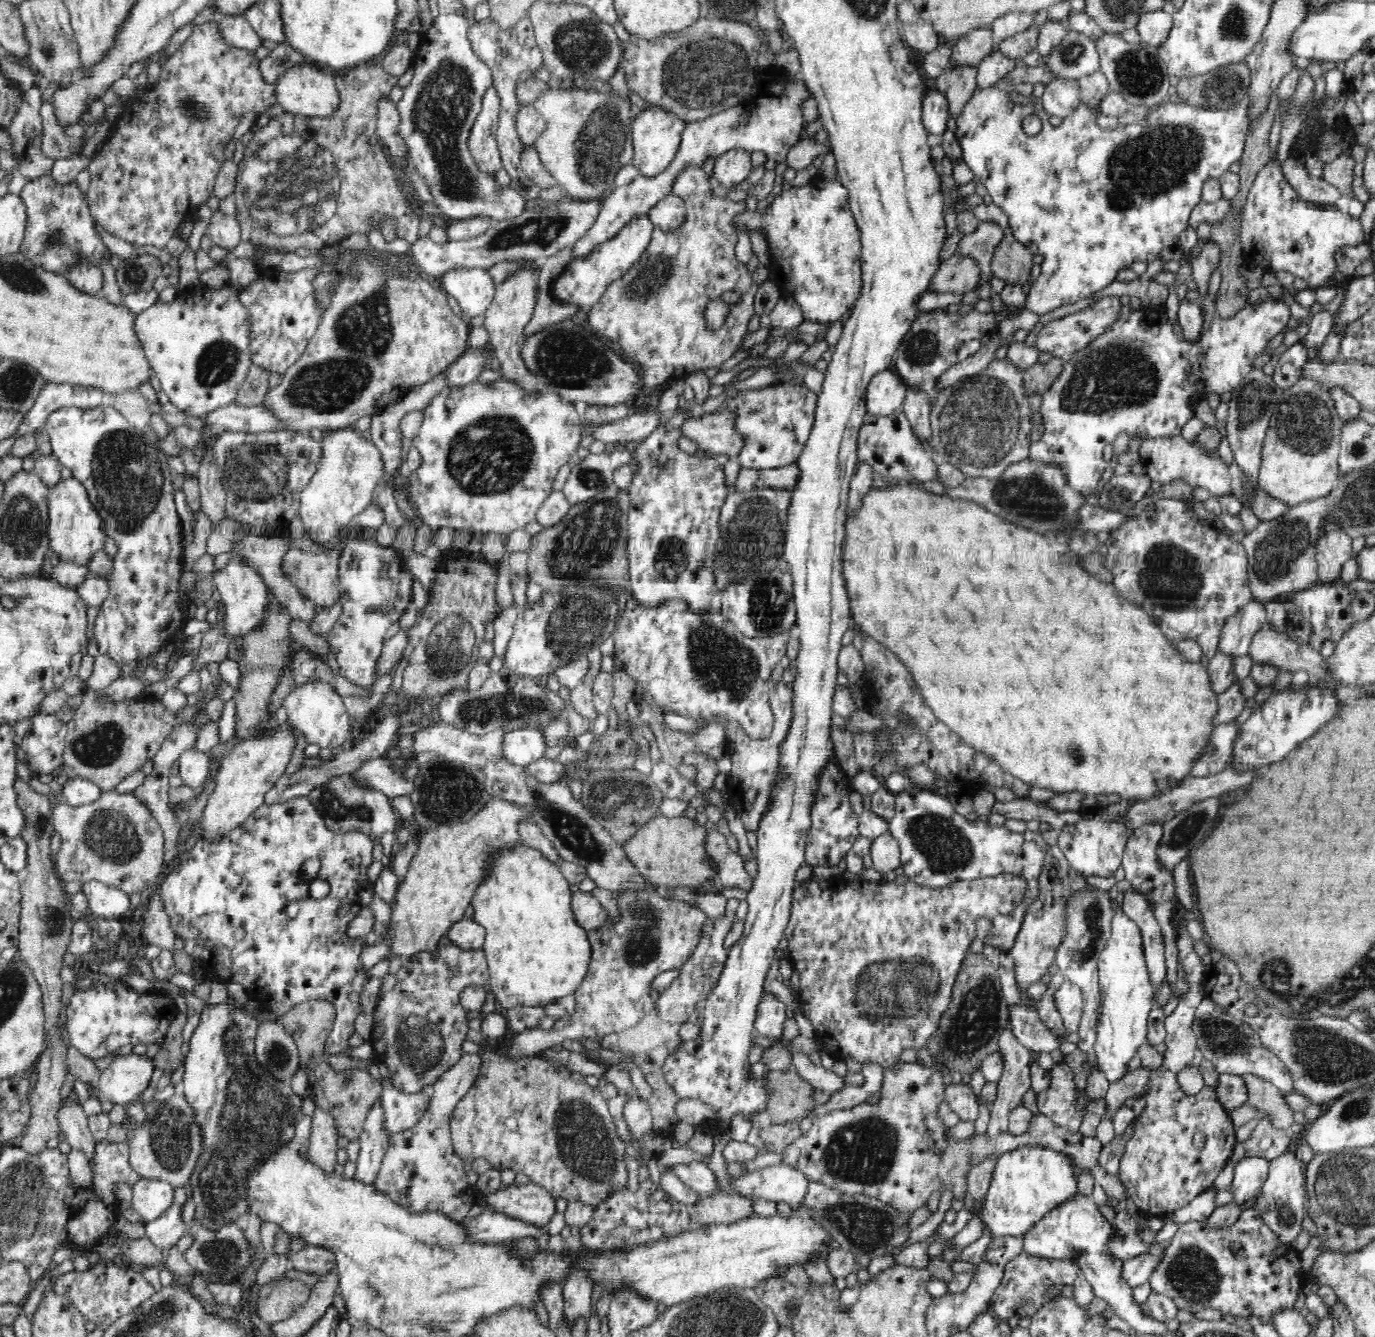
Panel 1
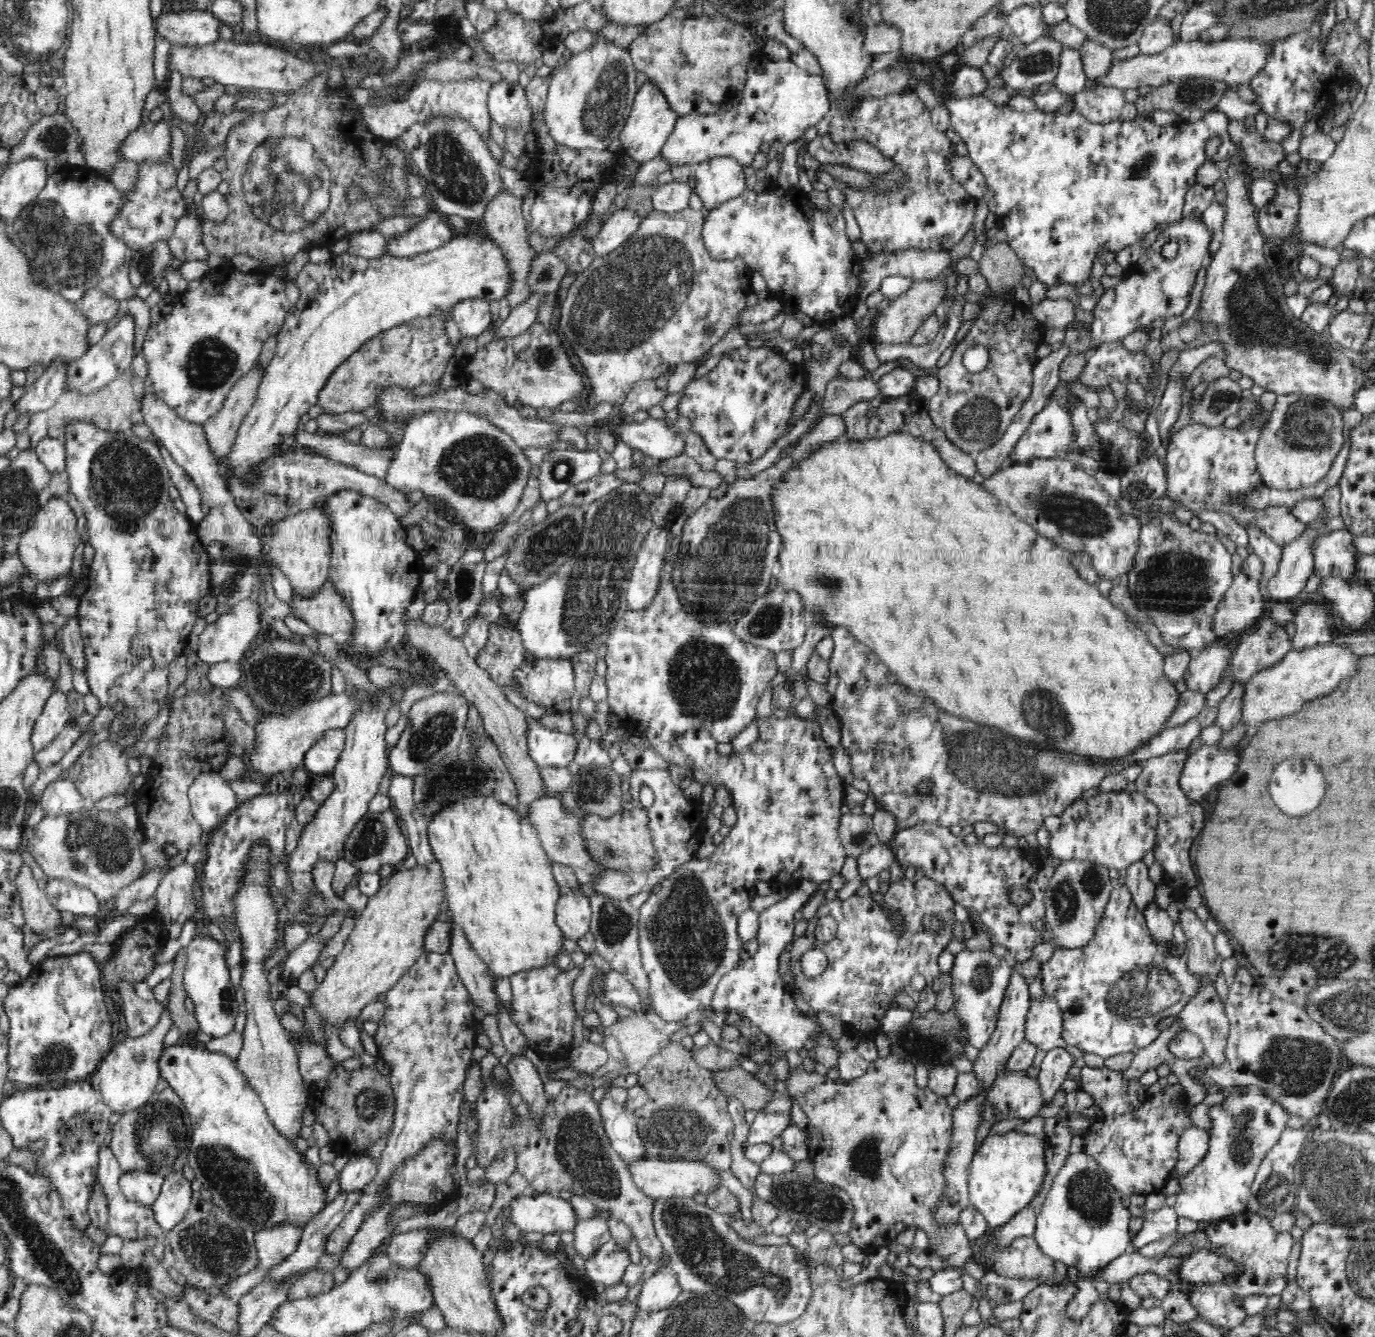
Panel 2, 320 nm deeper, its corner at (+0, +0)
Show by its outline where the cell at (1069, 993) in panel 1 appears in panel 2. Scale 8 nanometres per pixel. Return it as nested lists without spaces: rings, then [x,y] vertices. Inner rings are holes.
[[[1044,995],[1041,1000],[1031,1001],[1030,1010],[1028,1012],[1028,1018],[1026,1018],[1026,1030],[1025,1038],[1037,1048],[1044,1050],[1045,1052],[1052,1047],[1060,1046],[1066,1048],[1067,1042],[1062,1036],[1063,1032],[1063,1020],[1064,1013],[1062,1013],[1062,1007],[1058,1003],[1058,999],[1054,996]]]

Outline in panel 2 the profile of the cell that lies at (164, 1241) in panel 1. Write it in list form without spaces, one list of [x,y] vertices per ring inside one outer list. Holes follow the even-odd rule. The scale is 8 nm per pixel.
[[[182,1171],[165,1177],[161,1192],[151,1206],[155,1221],[164,1232],[172,1230],[184,1220],[193,1198],[190,1186],[191,1181],[184,1177]]]

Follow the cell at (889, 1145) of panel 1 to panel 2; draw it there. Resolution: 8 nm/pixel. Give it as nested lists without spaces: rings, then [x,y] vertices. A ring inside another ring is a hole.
[[[890,1052],[886,1058],[876,1058],[873,1062],[869,1062],[866,1072],[861,1077],[854,1078],[851,1081],[832,1080],[824,1074],[816,1072],[806,1072],[804,1066],[792,1066],[788,1068],[785,1074],[783,1082],[786,1084],[786,1090],[790,1093],[790,1096],[800,1104],[800,1108],[806,1113],[806,1116],[810,1119],[809,1127],[805,1130],[807,1135],[807,1142],[809,1143],[809,1155],[807,1159],[810,1160],[810,1166],[812,1166],[813,1176],[820,1182],[841,1187],[846,1191],[850,1197],[852,1197],[852,1203],[854,1203],[854,1226],[850,1230],[850,1242],[859,1247],[875,1246],[883,1247],[890,1246],[896,1243],[897,1236],[906,1230],[906,1227],[918,1227],[918,1230],[924,1230],[929,1238],[930,1249],[935,1251],[942,1260],[946,1260],[948,1264],[960,1266],[968,1262],[969,1259],[976,1254],[976,1243],[970,1240],[968,1233],[964,1230],[964,1225],[960,1221],[948,1221],[947,1224],[936,1219],[936,1210],[940,1208],[940,1204],[948,1198],[948,1179],[946,1179],[946,1162],[948,1162],[948,1156],[952,1152],[952,1144],[954,1144],[955,1123],[954,1115],[951,1108],[946,1103],[946,1097],[942,1095],[936,1095],[934,1091],[930,1090],[930,1087],[920,1088],[916,1084],[916,1065],[910,1061],[910,1059],[904,1059],[896,1053]]]

